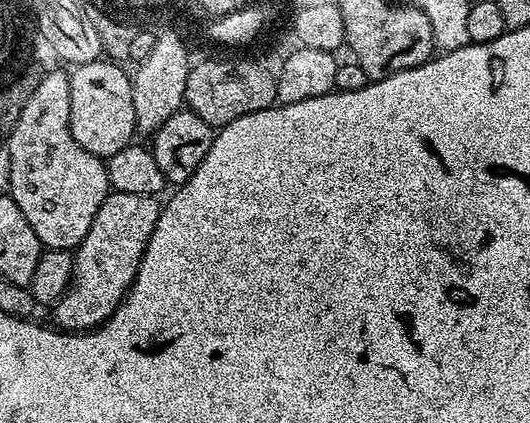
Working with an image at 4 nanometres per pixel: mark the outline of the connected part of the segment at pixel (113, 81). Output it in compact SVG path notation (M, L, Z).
M101 60L77 66L70 74L70 132L86 152L105 160L114 156L114 152L122 152L133 141L132 134L137 133L132 80L124 69L111 60Z

